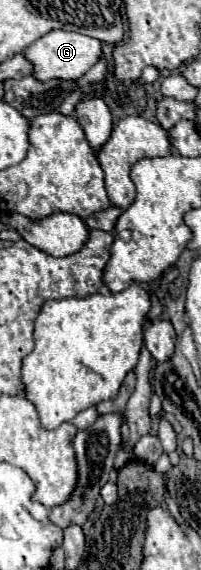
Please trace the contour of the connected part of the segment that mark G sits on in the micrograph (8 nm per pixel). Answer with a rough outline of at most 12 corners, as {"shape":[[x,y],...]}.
{"shape":[[51,30],[25,50],[41,82],[77,80],[101,40]]}

